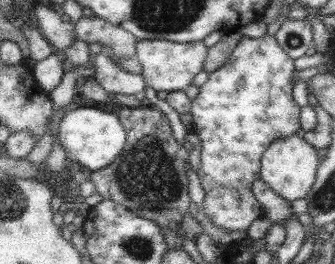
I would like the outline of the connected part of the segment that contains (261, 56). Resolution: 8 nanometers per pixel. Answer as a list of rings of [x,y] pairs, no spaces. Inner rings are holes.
[[[267,33],[258,38],[249,38],[241,36],[239,41],[236,43],[236,46],[231,50],[231,53],[228,55],[226,62],[208,73],[208,78],[204,84],[201,84],[198,87],[198,93],[196,97],[191,100],[191,105],[189,108],[190,116],[192,117],[192,131],[200,139],[200,167],[198,168],[197,177],[199,178],[200,186],[204,191],[204,201],[202,201],[201,209],[217,228],[222,230],[238,230],[238,232],[247,232],[250,224],[260,218],[260,216],[265,216],[260,207],[260,203],[253,197],[253,194],[250,192],[250,183],[254,179],[259,178],[259,160],[261,154],[266,150],[266,147],[277,138],[292,136],[295,134],[296,130],[299,128],[299,107],[296,105],[290,95],[293,84],[293,74],[294,67],[292,65],[293,58],[290,58],[281,48],[278,46],[278,43],[275,41],[275,38],[272,35]]]

